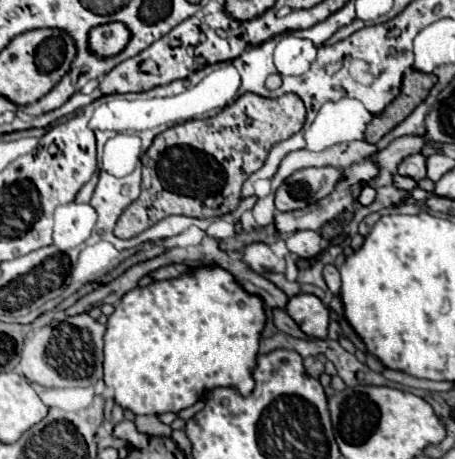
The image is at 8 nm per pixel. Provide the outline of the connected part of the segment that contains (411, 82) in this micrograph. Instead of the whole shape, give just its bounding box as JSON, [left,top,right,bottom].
[365,69,437,143]

